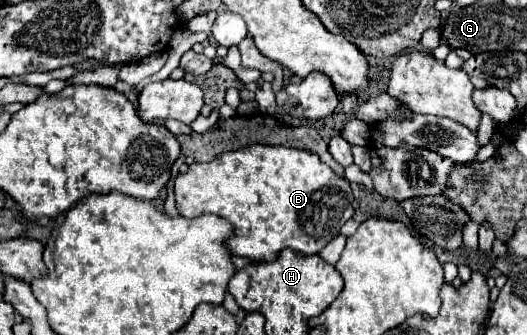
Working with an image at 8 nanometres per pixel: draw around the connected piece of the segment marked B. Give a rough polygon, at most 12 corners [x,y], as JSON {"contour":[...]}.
{"contour":[[247,145],[175,179],[235,255],[315,255],[353,217],[315,153]]}

